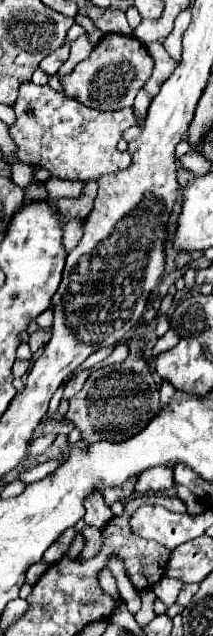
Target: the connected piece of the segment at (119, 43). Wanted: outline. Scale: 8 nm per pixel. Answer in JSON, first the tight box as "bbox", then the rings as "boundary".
{"bbox":[61,34,153,110],"boundary":[[[105,34],[101,42],[93,48],[91,56],[75,66],[75,70],[61,78],[65,96],[93,108],[93,110],[121,110],[133,106],[137,92],[149,80],[153,70],[153,58],[147,48],[135,36]]]}

